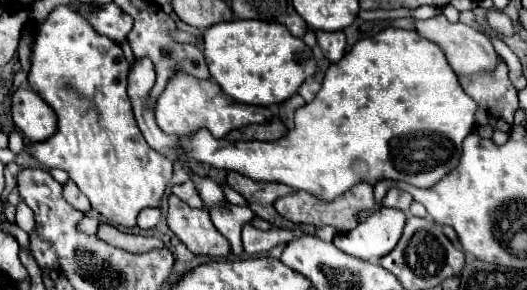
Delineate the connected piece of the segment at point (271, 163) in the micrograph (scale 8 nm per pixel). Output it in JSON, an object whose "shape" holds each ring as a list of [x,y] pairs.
{"shape":[[[386,28],[376,36],[358,40],[350,54],[330,64],[320,92],[310,104],[294,114],[294,130],[272,142],[230,142],[216,140],[206,128],[196,130],[188,140],[180,140],[184,156],[212,168],[234,170],[258,182],[278,182],[294,190],[304,190],[322,202],[332,202],[360,182],[376,184],[380,178],[404,180],[418,188],[430,188],[456,168],[462,154],[462,140],[474,128],[476,102],[462,90],[458,76],[448,66],[444,52],[414,30]]]}

